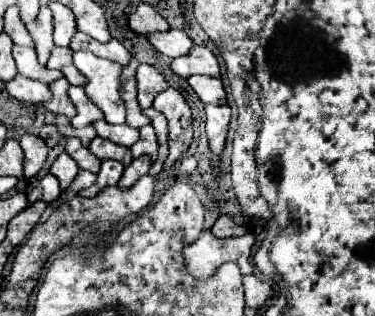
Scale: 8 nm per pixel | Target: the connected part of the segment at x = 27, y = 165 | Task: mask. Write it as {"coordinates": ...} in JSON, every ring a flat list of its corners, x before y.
{"coordinates":[[23,135,19,143,21,143,23,155,25,155,23,177,29,179,29,177,37,175,39,169,43,167,45,159,47,159,47,145,43,143,43,139,39,139,35,135]]}

